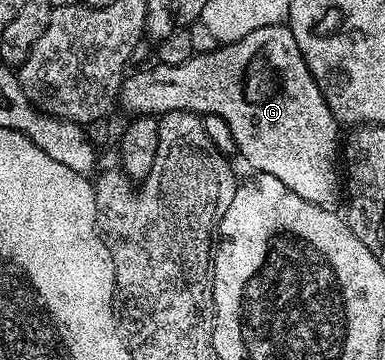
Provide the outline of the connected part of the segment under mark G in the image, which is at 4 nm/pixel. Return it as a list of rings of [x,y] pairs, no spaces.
[[[277,23],[276,25],[268,25],[264,29],[256,29],[256,33],[248,33],[248,37],[244,37],[235,43],[218,45],[213,48],[215,51],[211,55],[201,55],[195,53],[191,55],[188,61],[184,61],[180,65],[164,65],[158,63],[150,67],[147,71],[138,71],[127,74],[122,81],[122,90],[120,92],[120,107],[126,111],[131,111],[131,116],[152,115],[161,117],[168,114],[169,111],[193,111],[199,117],[207,115],[219,115],[228,125],[228,129],[232,129],[232,137],[237,154],[246,158],[246,163],[255,172],[271,175],[276,177],[276,181],[284,181],[284,185],[288,185],[288,189],[292,189],[292,193],[296,193],[296,197],[304,197],[304,201],[309,203],[320,203],[323,205],[333,204],[333,199],[340,195],[340,135],[338,139],[338,130],[340,124],[334,118],[332,109],[328,105],[328,101],[324,101],[324,93],[320,93],[320,89],[316,85],[316,81],[312,77],[312,73],[308,69],[308,65],[304,61],[304,57],[300,53],[300,49],[296,45],[296,37],[292,37],[289,26]]]

